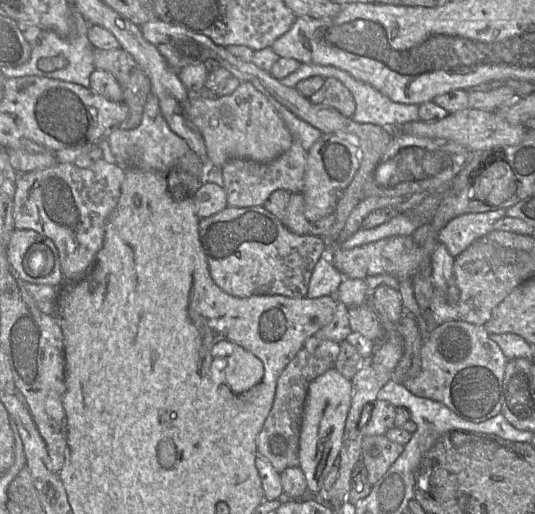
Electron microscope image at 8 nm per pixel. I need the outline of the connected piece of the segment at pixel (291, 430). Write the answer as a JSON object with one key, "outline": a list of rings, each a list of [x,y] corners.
{"outline":[[[303,347],[279,376],[272,408],[257,437],[258,455],[266,459],[277,472],[299,466],[299,438],[308,388],[314,379],[332,366],[333,363],[310,354]]]}

